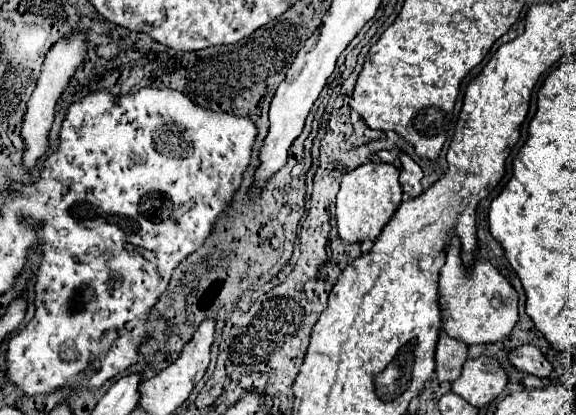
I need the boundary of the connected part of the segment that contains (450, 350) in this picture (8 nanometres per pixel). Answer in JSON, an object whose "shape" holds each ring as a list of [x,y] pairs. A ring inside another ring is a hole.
{"shape":[[[441,333],[439,343],[437,343],[437,353],[435,353],[437,381],[453,383],[461,375],[465,359],[467,359],[467,345],[459,345],[457,341]]]}

